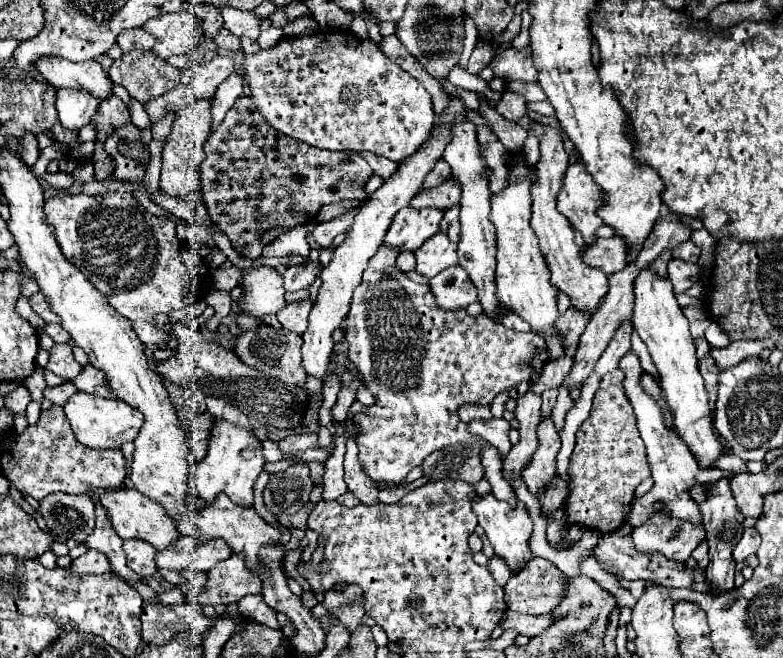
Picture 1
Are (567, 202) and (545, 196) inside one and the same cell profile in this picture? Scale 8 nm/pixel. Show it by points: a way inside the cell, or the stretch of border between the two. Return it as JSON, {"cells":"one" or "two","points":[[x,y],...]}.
{"cells":"two","points":[[569,165],[568,169],[566,169],[562,190],[557,194],[557,208],[562,215],[568,218],[573,228],[581,233],[585,246]]}

